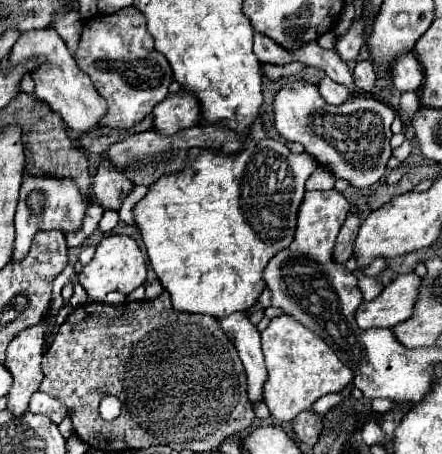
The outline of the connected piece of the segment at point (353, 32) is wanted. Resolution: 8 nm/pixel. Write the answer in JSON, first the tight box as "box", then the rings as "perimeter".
{"box":[337,19,365,63],"perimeter":[[[357,19],[353,25],[351,25],[351,29],[339,39],[339,43],[337,43],[337,53],[339,53],[339,57],[345,61],[345,63],[349,63],[349,61],[355,61],[357,59],[357,55],[359,55],[359,47],[365,43],[365,31],[363,31],[363,21],[361,19]]]}

